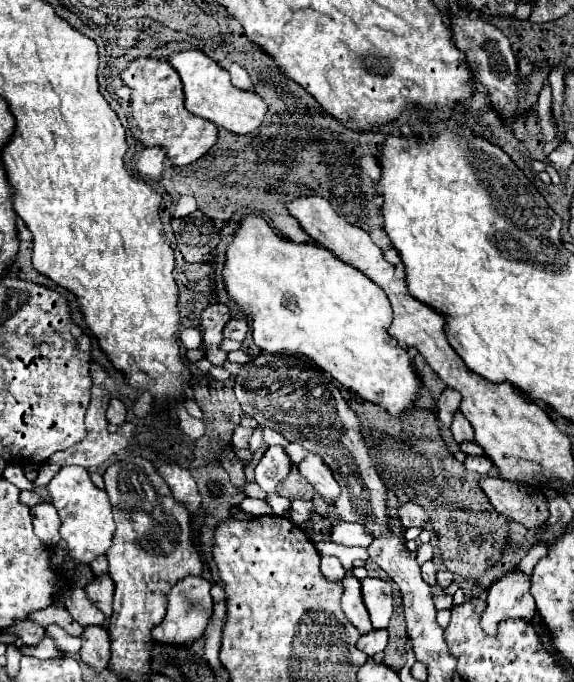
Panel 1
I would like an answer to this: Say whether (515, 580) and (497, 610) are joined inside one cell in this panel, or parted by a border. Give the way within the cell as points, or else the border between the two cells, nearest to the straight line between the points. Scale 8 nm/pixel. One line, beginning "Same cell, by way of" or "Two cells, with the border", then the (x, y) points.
Same cell, by way of (507, 594)

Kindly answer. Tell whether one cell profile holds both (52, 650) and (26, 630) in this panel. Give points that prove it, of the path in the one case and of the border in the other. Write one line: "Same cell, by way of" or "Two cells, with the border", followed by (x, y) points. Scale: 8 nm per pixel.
Two cells, with the border (20, 644), (24, 644), (26, 646), (39, 645), (40, 641), (44, 640), (45, 634)

